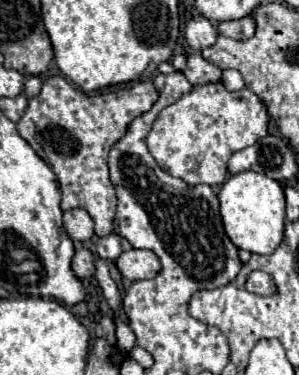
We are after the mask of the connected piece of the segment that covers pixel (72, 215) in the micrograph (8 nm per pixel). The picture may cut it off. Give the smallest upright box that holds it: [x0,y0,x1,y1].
[63,208,95,242]

